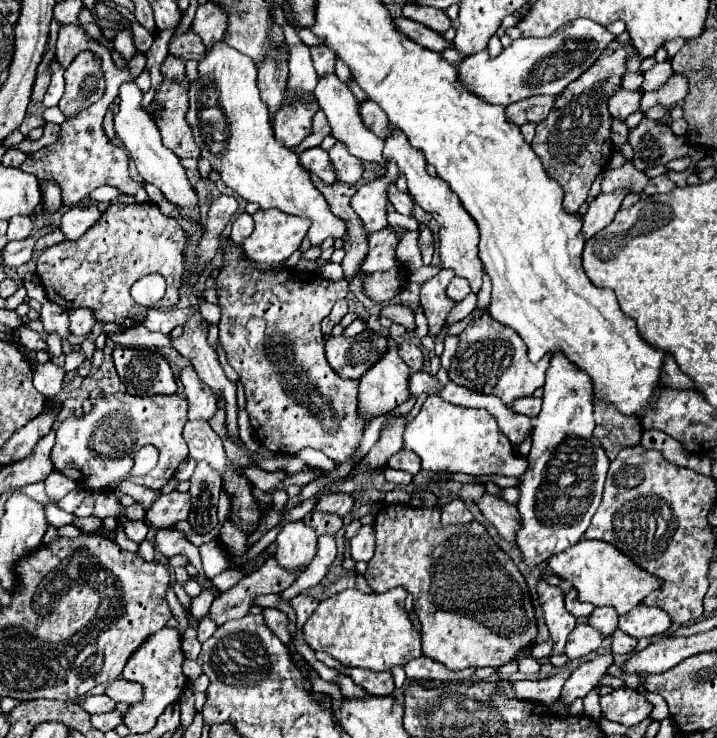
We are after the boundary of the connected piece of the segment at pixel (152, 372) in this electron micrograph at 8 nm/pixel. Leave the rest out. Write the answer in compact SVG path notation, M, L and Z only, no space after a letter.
M116 347L114 365L130 395L174 395L176 381L168 361L154 349Z

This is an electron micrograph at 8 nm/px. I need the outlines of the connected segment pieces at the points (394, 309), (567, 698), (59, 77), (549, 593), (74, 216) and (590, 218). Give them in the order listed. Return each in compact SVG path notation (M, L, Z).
M386 305L386 307L382 307L382 315L388 317L392 323L402 323L408 331L416 329L414 313L410 309L404 309L402 305Z
M600 655L600 657L596 657L594 661L582 663L578 669L572 671L570 679L566 681L566 685L564 685L564 689L562 689L560 699L570 705L574 699L584 697L584 695L586 695L588 691L592 691L592 689L598 685L598 681L608 673L608 667L612 665L612 661L614 661L612 655Z
M54 59L54 61L52 61L52 83L50 83L50 87L48 87L48 91L46 91L44 99L42 99L42 105L44 105L44 107L54 107L54 105L58 105L62 93L64 93L64 69L62 69L60 63Z
M546 581L536 583L538 599L544 609L544 621L554 641L554 655L564 653L566 639L570 631L576 627L576 619L564 607L564 591L560 587L552 587Z
M80 203L70 207L60 223L60 229L68 239L80 239L96 221L100 221L102 211L92 203Z
M620 189L616 193L608 193L608 195L600 193L600 197L590 203L590 209L584 215L584 227L582 227L582 233L586 235L586 239L590 239L598 231L602 231L614 219L616 211L622 205L622 199L628 193L630 193L630 189Z

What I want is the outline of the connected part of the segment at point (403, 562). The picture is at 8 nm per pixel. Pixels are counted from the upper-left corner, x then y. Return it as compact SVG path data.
M382 505L380 511L376 513L374 519L374 531L376 531L376 551L374 557L368 561L368 571L364 573L366 583L370 585L370 589L374 593L386 593L386 589L392 587L404 587L412 597L414 597L414 611L420 619L422 625L422 653L434 661L440 661L442 665L446 665L448 669L466 669L470 665L474 667L500 667L508 661L514 659L514 655L520 649L532 647L534 639L538 635L536 629L536 619L534 619L534 607L530 601L530 593L528 593L528 585L522 577L522 573L518 571L518 567L512 563L512 559L494 543L494 539L488 535L486 527L478 521L470 521L470 523L454 523L454 525L442 525L440 523L440 507L412 507L412 505Z

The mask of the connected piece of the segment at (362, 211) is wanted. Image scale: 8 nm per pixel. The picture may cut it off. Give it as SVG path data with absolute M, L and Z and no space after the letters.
M390 161L387 164L386 177L360 185L356 195L350 201L354 213L360 217L362 227L366 229L368 235L388 227L388 223L386 223L386 205L388 205L386 187L390 181L396 181L396 175L398 175L397 166Z

